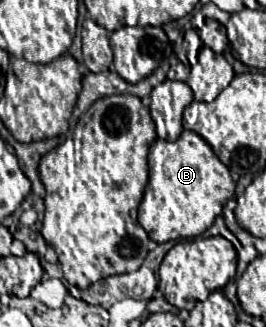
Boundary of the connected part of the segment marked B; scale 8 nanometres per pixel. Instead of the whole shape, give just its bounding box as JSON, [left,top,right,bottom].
[138,130,234,242]

